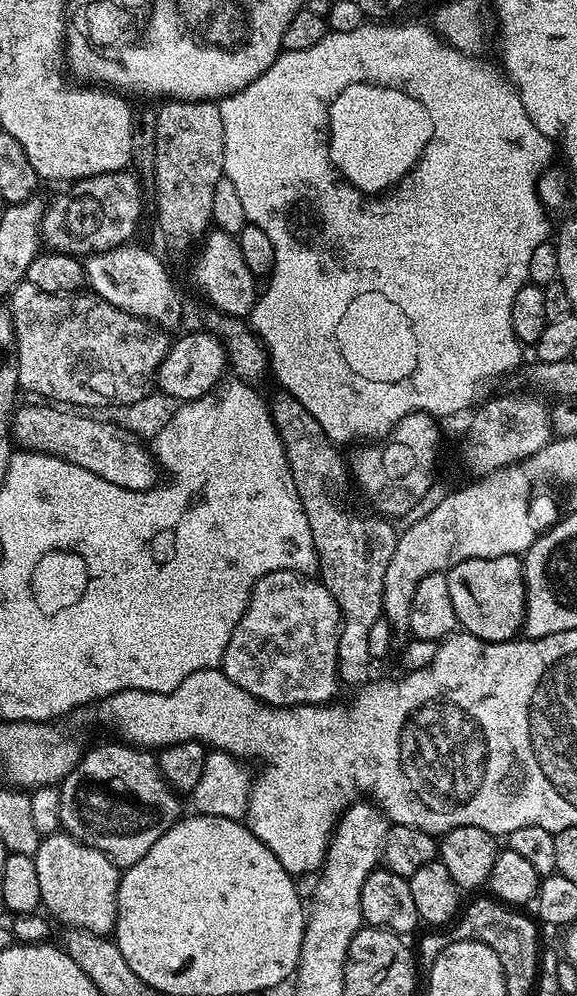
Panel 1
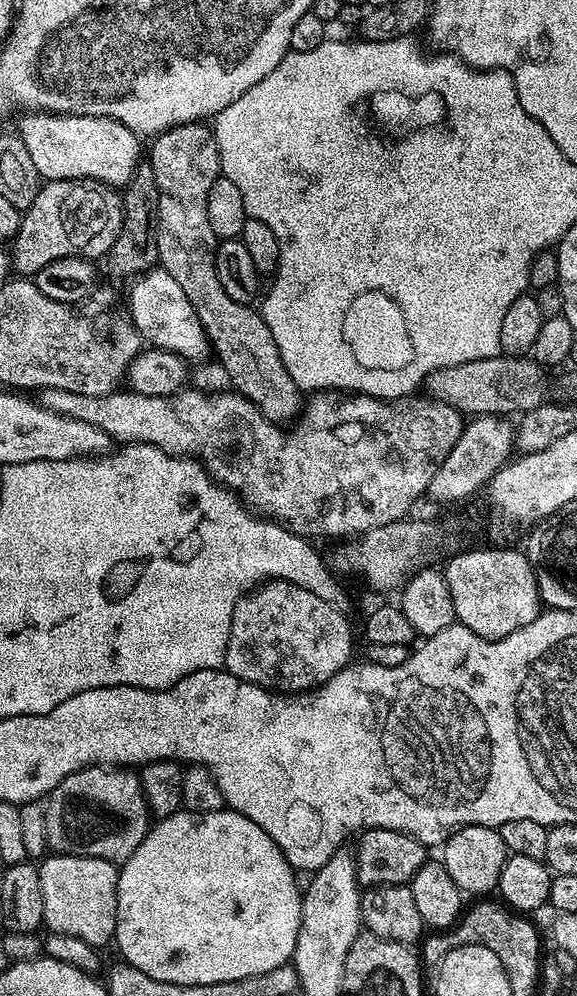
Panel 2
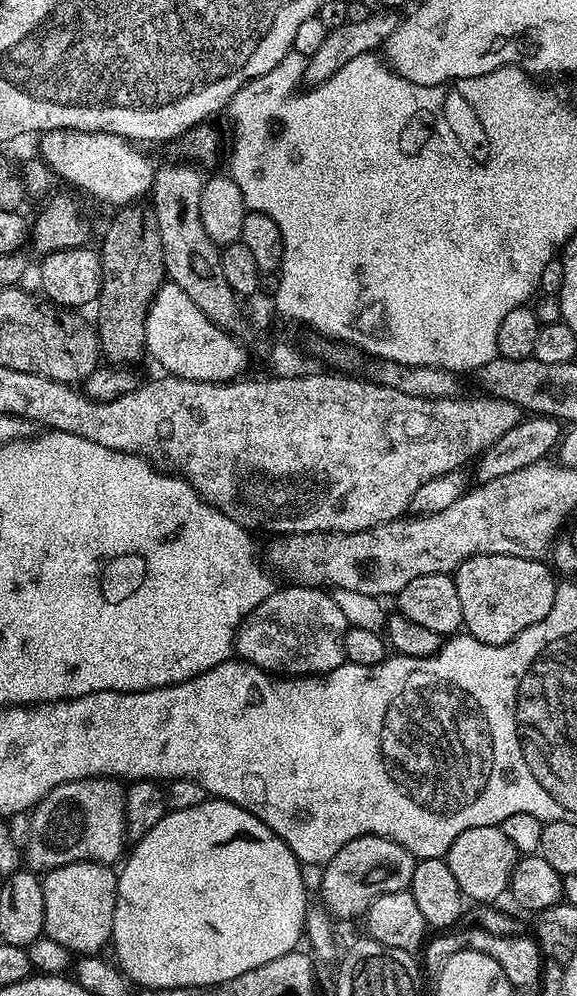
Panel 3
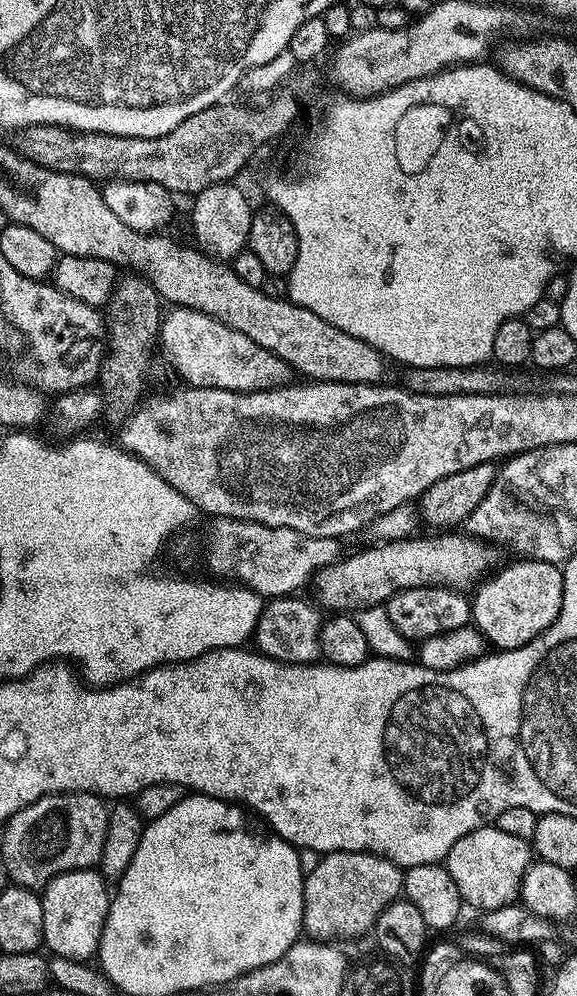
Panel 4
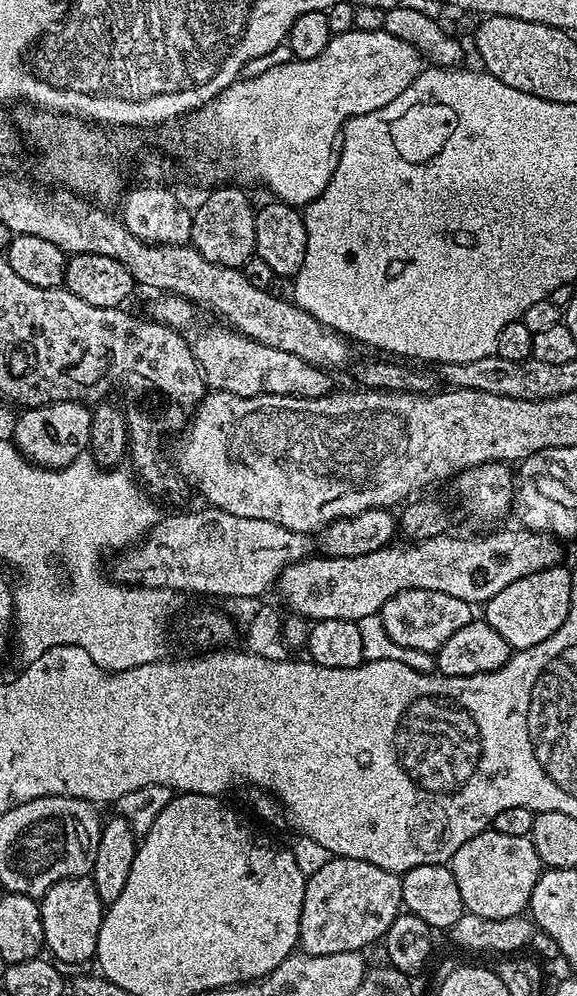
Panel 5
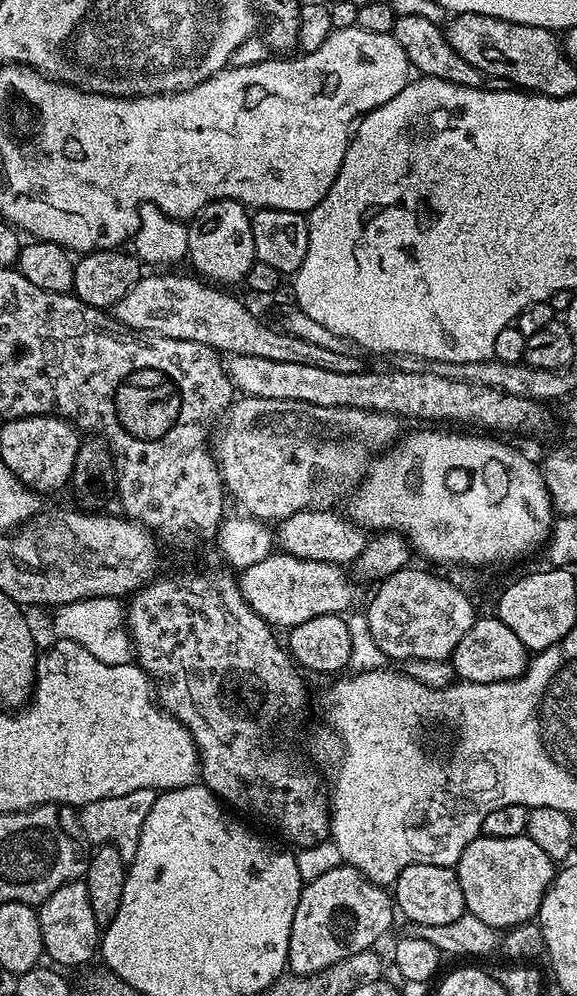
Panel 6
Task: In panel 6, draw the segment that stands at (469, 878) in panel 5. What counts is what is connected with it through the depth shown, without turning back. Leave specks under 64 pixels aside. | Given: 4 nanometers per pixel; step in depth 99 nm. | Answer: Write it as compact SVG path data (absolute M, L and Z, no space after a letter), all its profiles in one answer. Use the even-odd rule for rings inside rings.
M481 834L469 842L466 850L462 850L462 858L454 867L458 882L462 886L466 912L476 915L482 922L486 922L486 925L497 930L507 930L535 921L544 895L548 893L554 879L553 860L526 834L514 838L490 838Z

